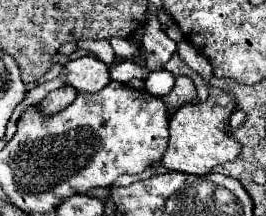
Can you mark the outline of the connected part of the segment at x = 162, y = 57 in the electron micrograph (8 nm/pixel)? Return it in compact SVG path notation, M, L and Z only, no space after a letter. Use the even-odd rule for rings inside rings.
M157 18L147 20L145 32L141 38L141 46L145 50L145 66L151 72L161 70L167 64L167 60L177 52L177 42L173 42L165 34L165 30Z

